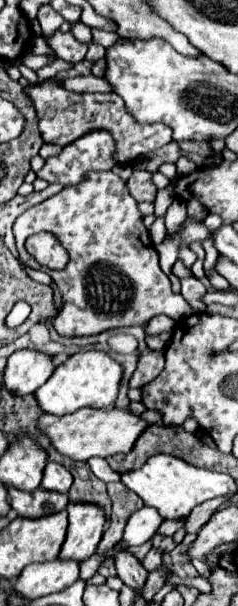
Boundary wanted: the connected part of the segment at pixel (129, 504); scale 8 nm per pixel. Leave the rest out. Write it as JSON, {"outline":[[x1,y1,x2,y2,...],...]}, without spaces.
{"outline":[[121,482,107,484,107,492,109,492,109,498,113,502,113,512,109,518,109,526,99,542,101,552,111,550,123,538,123,528,125,528,129,516,143,506,143,500,135,492,127,490]]}

